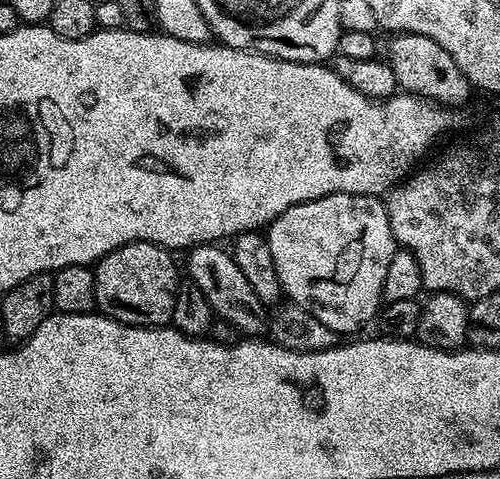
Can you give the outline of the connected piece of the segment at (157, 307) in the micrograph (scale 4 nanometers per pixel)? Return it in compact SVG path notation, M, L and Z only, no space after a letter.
M130 243L118 247L113 253L94 264L95 306L109 319L118 323L128 323L131 327L166 327L173 317L173 301L181 282L181 271L171 260L172 252L156 243Z

